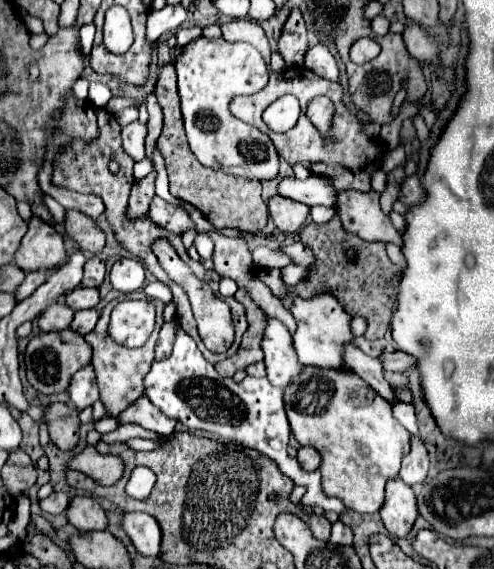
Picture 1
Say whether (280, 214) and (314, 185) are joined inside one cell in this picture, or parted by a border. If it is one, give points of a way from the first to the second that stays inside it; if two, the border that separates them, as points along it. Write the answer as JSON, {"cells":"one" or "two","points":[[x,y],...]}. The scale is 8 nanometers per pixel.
{"cells":"two","points":[[278,193],[281,196],[292,198],[293,200],[306,204],[310,207]]}

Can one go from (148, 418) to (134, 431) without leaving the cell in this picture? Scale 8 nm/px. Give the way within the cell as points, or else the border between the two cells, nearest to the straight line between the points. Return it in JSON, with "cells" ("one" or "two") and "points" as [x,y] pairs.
{"cells":"two","points":[[120,423],[139,424],[140,427],[146,428],[151,432],[160,434],[161,436],[173,435]]}

